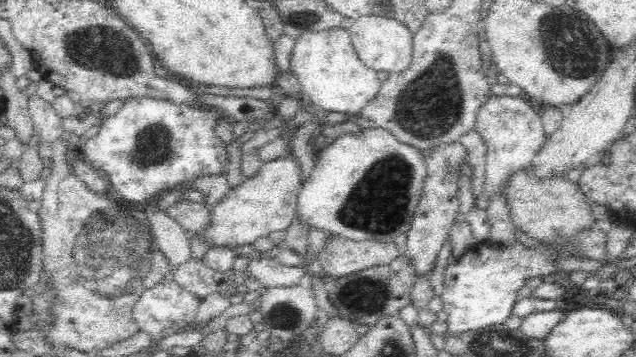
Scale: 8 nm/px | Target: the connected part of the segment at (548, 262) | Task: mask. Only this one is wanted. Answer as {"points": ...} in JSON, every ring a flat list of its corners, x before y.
{"points":[[475,244,455,263,445,267,444,289,440,297,443,311,447,313,447,330,442,338,452,337,469,331,477,331,489,325,503,324,511,315,517,292,526,278,545,278,556,271,554,259,560,258,553,249,540,249,513,245,511,248,495,244]]}

